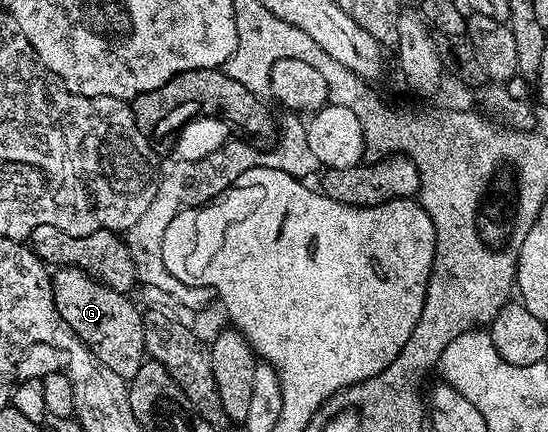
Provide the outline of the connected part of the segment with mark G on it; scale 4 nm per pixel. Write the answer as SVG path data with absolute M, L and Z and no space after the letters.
M63 265L56 271L59 272L51 275L51 295L55 298L57 313L61 313L70 329L100 361L113 369L113 373L125 381L131 380L145 361L140 308L135 308L124 292L106 287L81 267Z

